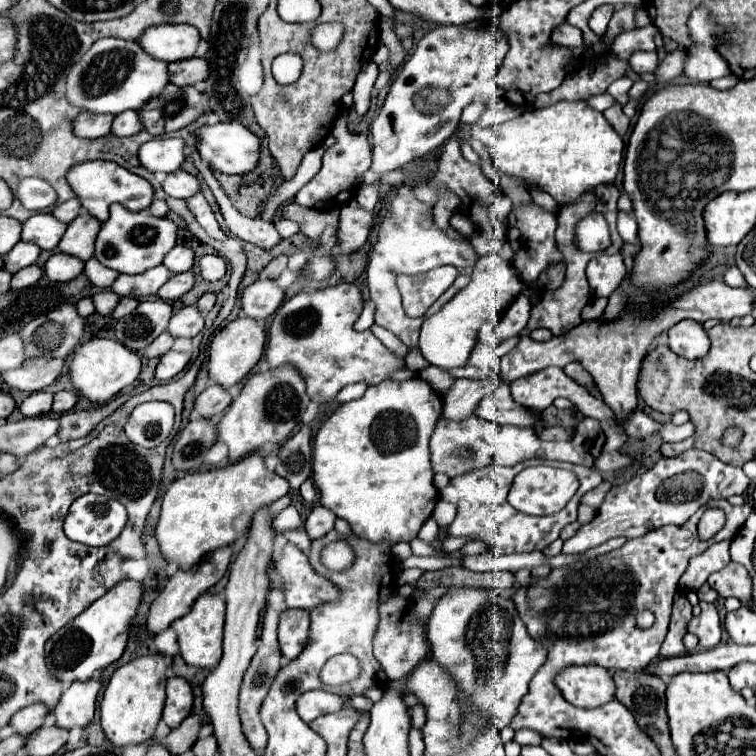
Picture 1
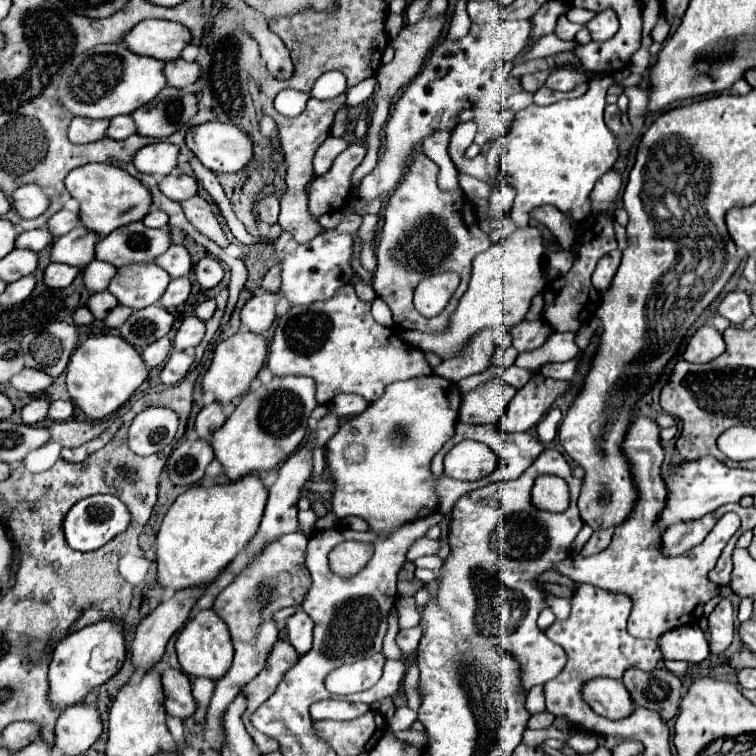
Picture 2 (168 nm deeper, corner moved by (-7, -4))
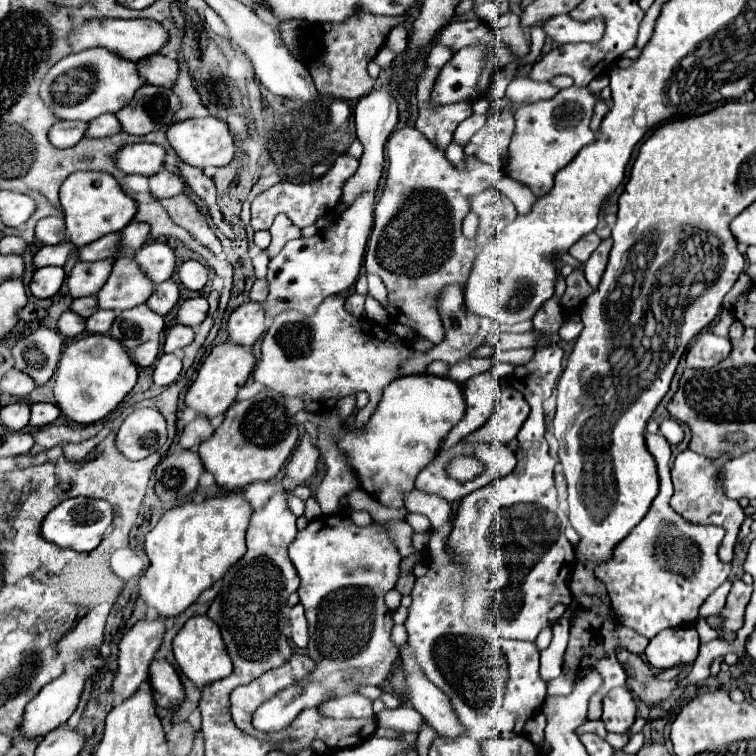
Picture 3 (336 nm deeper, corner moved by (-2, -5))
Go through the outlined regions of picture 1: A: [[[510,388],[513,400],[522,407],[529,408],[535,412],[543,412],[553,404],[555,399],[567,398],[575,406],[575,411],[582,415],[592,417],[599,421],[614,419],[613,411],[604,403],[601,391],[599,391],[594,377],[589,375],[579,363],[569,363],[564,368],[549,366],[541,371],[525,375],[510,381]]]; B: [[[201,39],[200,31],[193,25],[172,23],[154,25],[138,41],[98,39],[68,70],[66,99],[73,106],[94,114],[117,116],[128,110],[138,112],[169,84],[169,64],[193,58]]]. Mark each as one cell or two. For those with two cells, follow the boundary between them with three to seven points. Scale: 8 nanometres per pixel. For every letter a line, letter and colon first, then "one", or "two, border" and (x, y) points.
A: two, border (563, 368), (562, 370), (567, 375), (583, 386), (590, 394), (602, 401)
B: two, border (138, 41), (143, 49), (154, 58), (159, 58), (169, 63)

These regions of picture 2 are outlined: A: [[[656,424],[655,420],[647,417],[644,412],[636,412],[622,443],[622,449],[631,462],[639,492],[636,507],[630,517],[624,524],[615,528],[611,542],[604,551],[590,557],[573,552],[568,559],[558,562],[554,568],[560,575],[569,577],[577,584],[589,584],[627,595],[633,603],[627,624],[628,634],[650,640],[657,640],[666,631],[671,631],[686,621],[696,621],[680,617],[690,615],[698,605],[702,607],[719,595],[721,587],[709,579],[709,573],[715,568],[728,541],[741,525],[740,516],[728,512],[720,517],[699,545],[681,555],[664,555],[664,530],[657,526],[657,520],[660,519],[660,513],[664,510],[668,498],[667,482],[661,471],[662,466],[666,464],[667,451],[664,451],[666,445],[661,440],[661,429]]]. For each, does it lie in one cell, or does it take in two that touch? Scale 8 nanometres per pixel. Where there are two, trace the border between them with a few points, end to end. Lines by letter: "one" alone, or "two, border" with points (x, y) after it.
A: one

